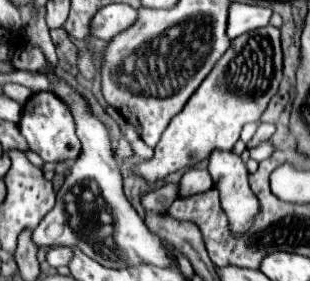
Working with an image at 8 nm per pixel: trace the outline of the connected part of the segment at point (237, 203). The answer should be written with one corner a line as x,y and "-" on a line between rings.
213,152
209,156
209,174
213,186
219,190
221,208
229,216
231,230
241,234
249,228
251,218
259,210
257,196
247,182
247,168
243,160
233,152

